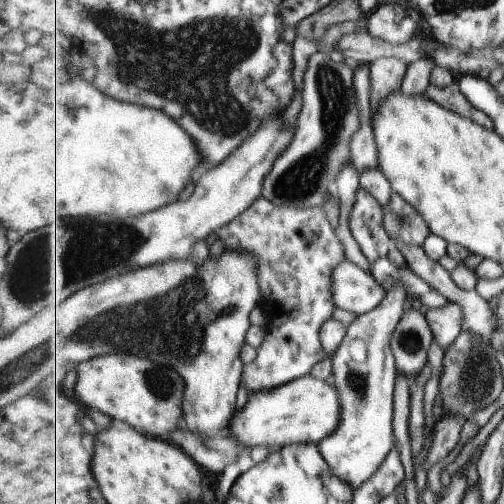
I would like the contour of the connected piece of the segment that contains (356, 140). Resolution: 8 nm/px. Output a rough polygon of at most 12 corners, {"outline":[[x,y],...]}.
{"outline":[[370,104],[354,135],[352,164],[360,174],[381,169],[380,147],[374,134]]}

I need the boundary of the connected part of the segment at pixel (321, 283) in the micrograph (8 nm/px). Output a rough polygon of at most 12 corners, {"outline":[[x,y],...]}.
{"outline":[[261,196],[219,230],[256,259],[269,314],[247,394],[329,357],[347,258],[321,207]]}

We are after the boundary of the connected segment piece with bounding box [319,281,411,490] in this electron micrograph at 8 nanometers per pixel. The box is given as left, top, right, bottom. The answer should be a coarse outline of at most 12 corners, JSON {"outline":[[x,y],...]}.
{"outline":[[399,281],[332,357],[344,414],[319,448],[353,490],[396,442]]}

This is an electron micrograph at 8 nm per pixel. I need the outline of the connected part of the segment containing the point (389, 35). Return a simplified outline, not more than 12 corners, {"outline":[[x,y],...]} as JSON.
{"outline":[[378,4],[367,15],[373,38],[403,46],[417,22],[401,4]]}

